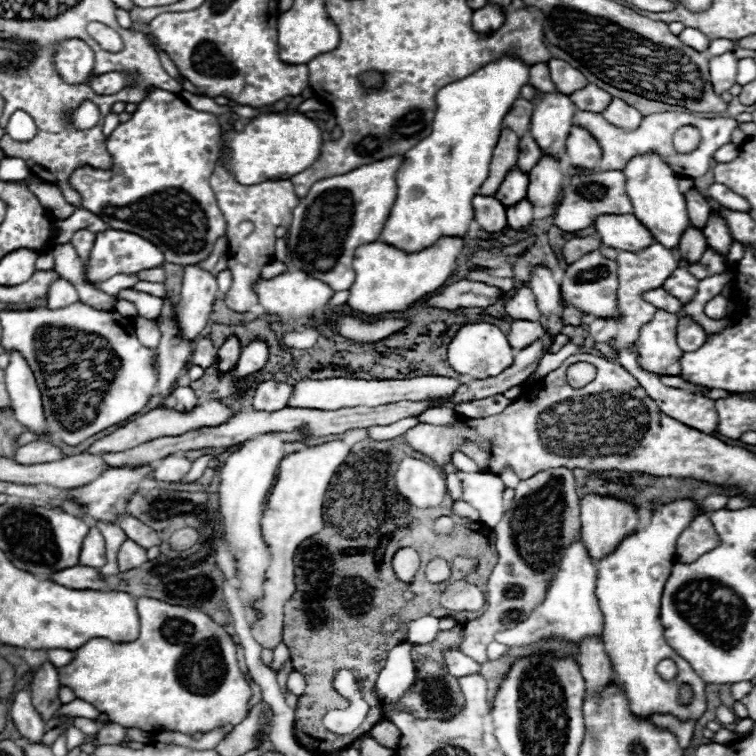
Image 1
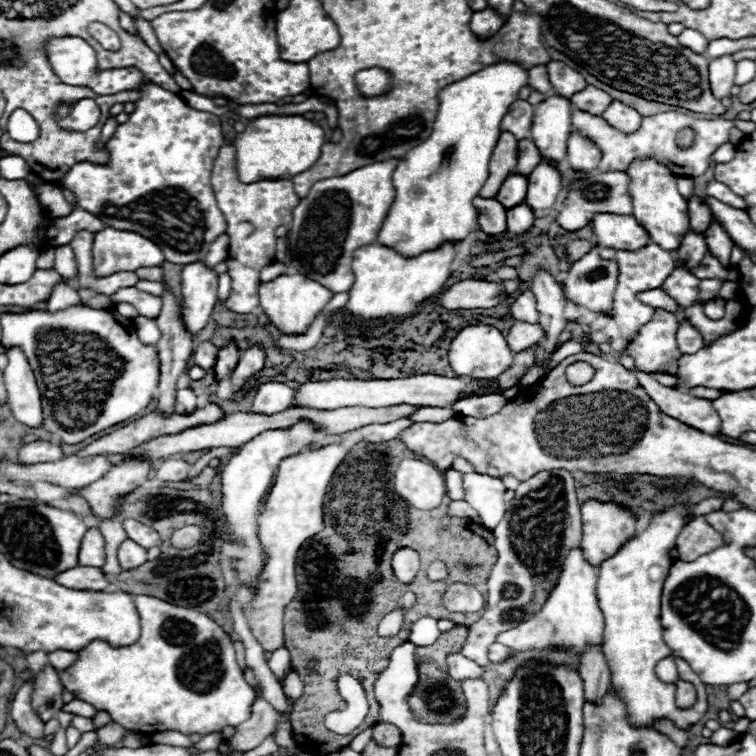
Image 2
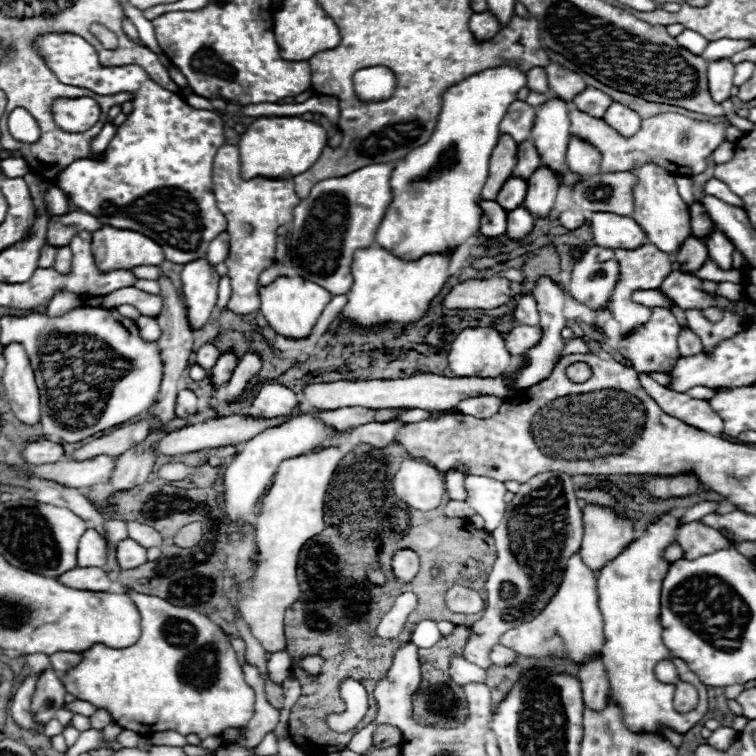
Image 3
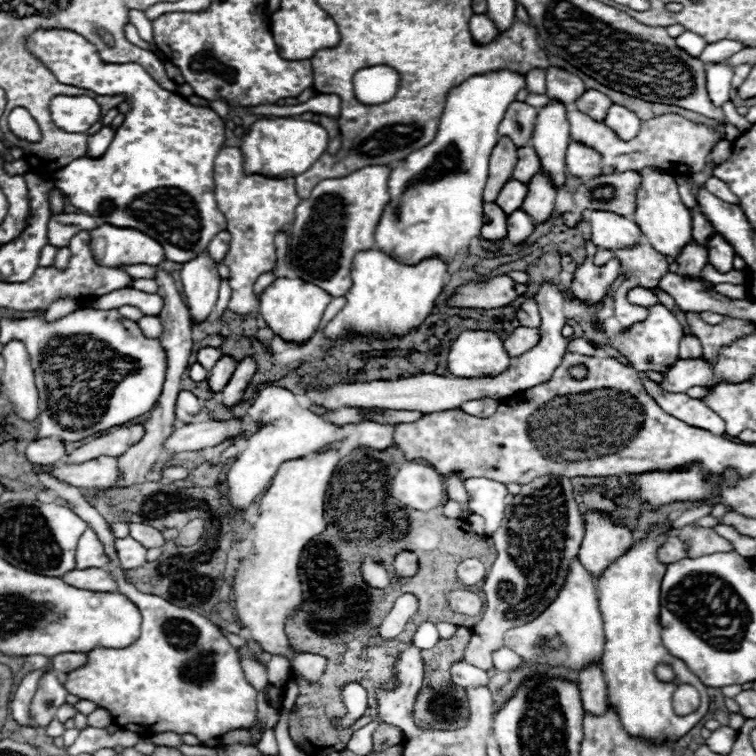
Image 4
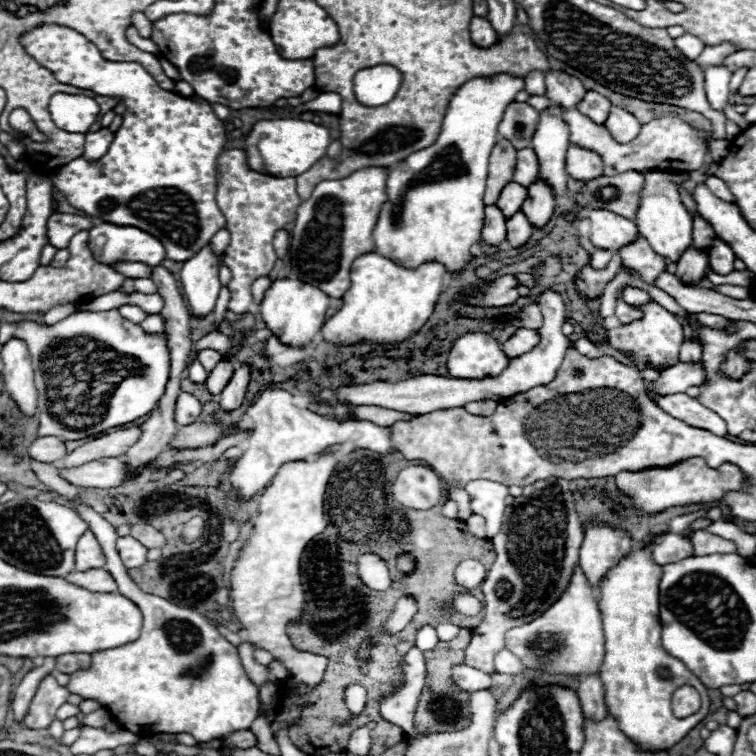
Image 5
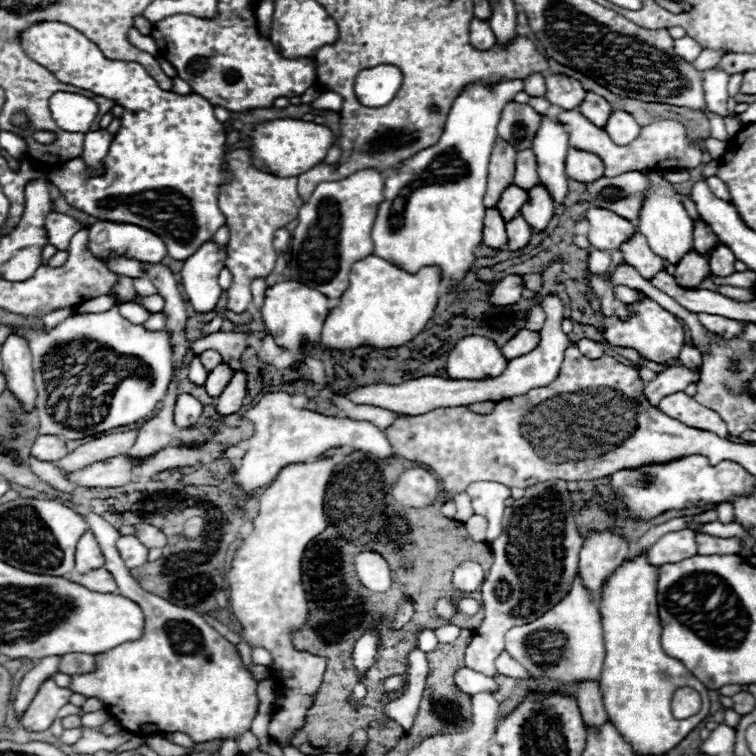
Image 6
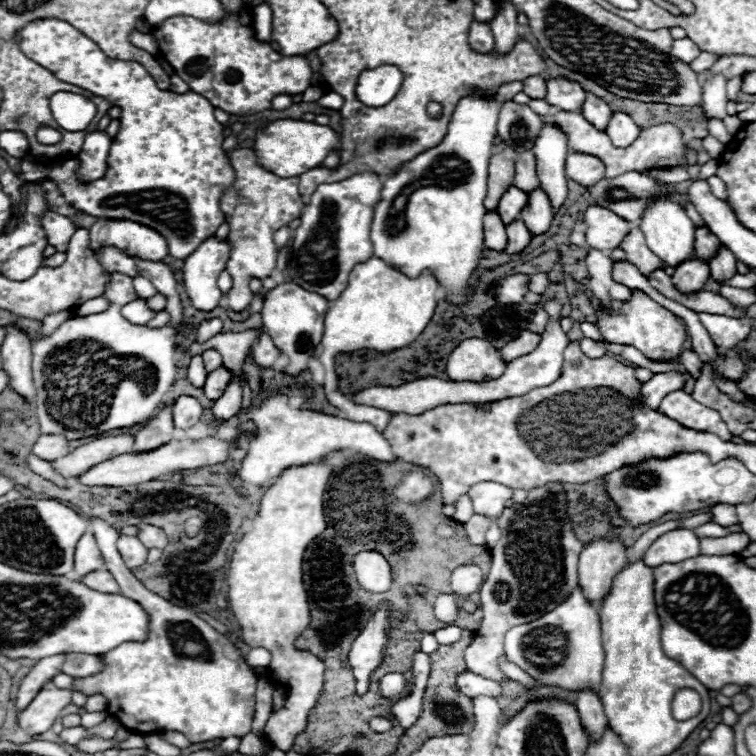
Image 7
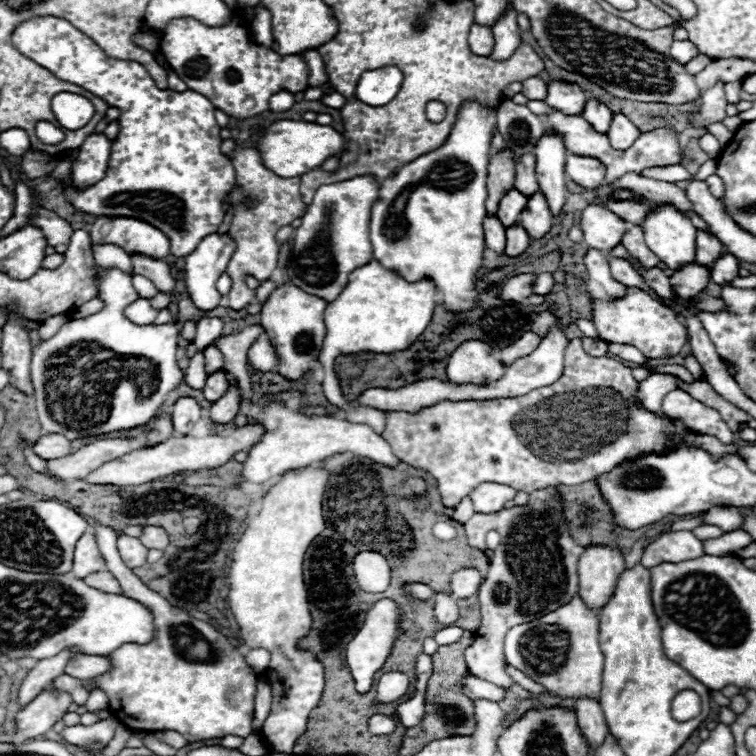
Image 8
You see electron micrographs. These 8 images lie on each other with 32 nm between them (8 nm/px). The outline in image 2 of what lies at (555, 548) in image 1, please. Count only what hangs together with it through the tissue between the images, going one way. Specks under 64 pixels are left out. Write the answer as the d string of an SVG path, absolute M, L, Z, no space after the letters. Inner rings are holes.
M548 470L522 482L504 520L494 528L498 560L486 582L486 610L478 622L467 627L468 636L462 646L462 654L478 666L490 664L489 645L496 641L500 632L530 620L538 608L542 608L558 582L568 552L580 546L580 540L582 514L572 474L566 470Z

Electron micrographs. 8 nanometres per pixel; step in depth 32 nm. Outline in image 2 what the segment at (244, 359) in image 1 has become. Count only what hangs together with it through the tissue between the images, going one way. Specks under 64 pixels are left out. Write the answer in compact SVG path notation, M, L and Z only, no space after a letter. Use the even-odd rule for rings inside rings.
M254 346L254 348L248 348L246 352L240 354L240 360L230 376L230 390L232 392L240 392L242 386L246 384L246 380L250 376L254 376L258 370L262 370L264 366L264 350Z

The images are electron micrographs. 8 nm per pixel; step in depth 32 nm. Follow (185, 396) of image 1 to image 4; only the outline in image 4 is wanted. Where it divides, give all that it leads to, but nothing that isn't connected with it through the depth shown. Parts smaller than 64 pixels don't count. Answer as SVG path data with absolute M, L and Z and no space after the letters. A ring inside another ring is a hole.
M182 390L176 400L176 420L180 424L190 424L198 412L200 412L200 400L192 392Z

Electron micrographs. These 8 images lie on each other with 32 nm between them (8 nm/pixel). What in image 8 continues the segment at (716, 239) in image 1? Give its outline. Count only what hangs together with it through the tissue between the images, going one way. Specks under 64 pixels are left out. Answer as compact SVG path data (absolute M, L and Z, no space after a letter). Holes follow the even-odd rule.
M724 252L724 256L716 260L716 264L712 266L710 280L722 288L728 286L736 276L738 276L738 260L730 252Z

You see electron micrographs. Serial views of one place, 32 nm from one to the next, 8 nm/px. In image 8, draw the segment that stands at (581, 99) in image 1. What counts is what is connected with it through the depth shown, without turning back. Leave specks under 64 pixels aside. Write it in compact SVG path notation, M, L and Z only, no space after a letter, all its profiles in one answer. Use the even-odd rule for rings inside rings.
M588 100L582 116L590 122L590 126L592 126L596 132L602 132L602 134L608 132L610 120L614 118L614 114L610 112L610 108L606 108L604 104L600 104L598 100Z

